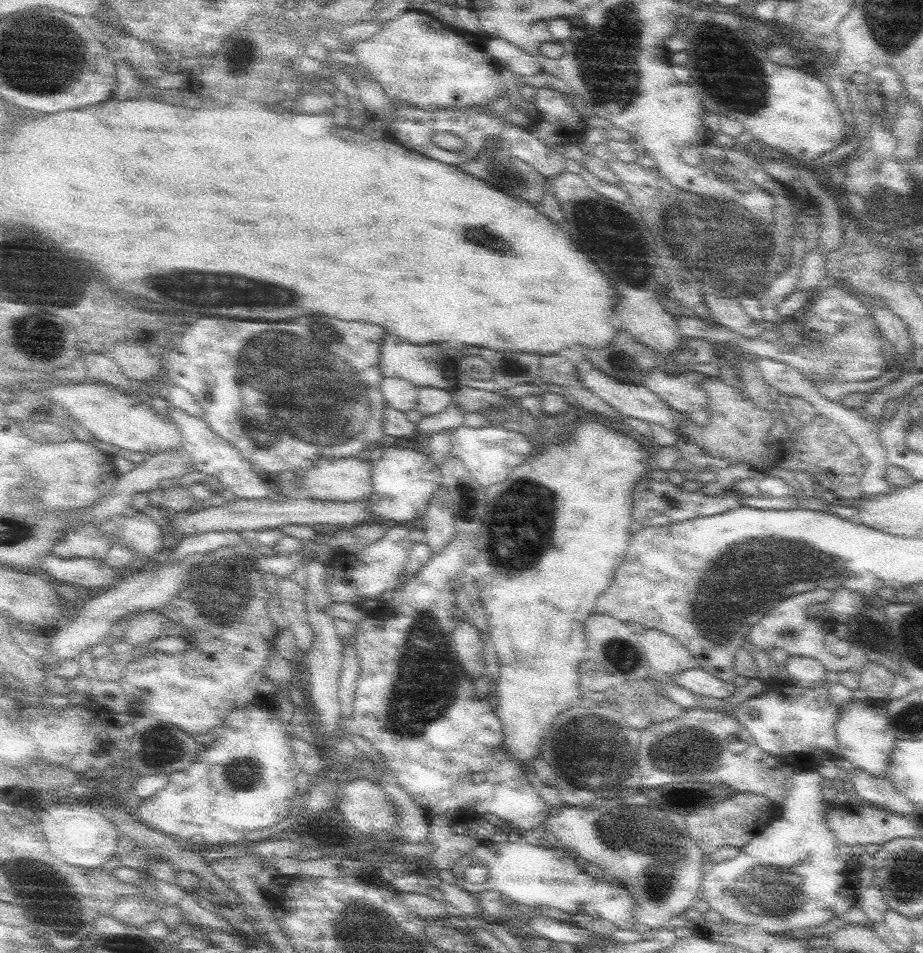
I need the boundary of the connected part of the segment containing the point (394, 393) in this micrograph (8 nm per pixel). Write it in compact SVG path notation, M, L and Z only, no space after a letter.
M384 377L382 390L388 405L415 416L419 395L419 388L415 384L402 378Z

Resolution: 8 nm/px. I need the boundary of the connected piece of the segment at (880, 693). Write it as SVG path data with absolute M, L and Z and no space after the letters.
M868 661L864 669L860 672L860 689L864 689L868 699L877 701L886 700L892 692L895 682L895 675L890 669Z

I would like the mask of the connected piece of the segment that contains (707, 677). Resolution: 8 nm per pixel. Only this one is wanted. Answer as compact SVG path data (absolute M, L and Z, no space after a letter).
M701 667L678 673L672 682L688 688L698 696L706 695L721 699L732 696L739 689L733 682L722 681Z

